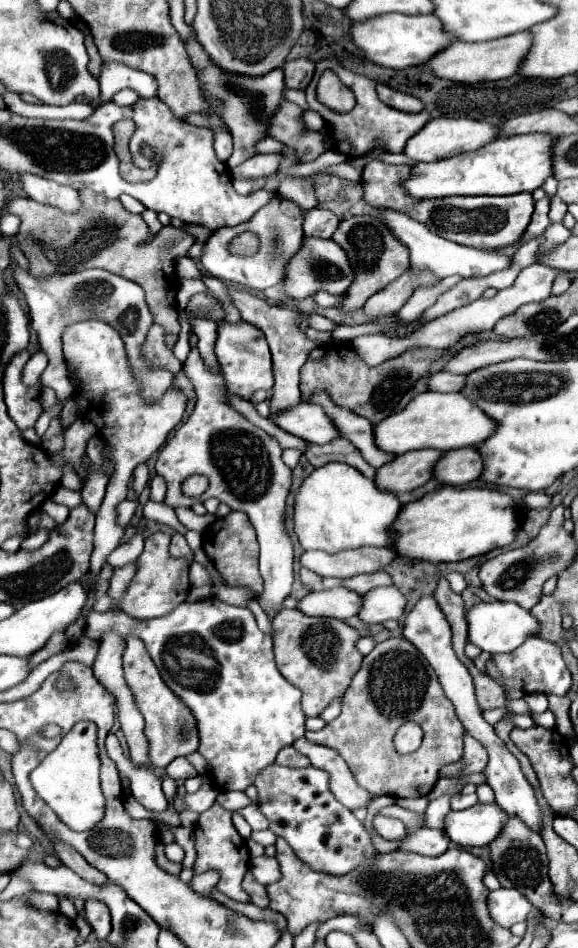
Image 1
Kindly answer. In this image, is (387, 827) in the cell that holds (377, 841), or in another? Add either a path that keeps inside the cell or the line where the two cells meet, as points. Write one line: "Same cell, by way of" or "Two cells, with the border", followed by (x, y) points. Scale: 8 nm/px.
Two cells, with the border (376, 834), (382, 836), (385, 840), (388, 841), (403, 840)

